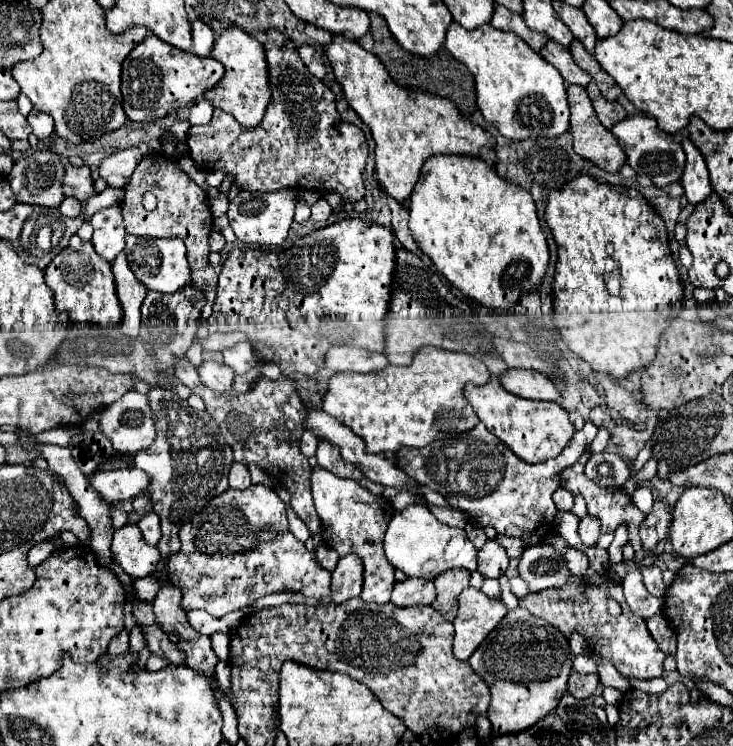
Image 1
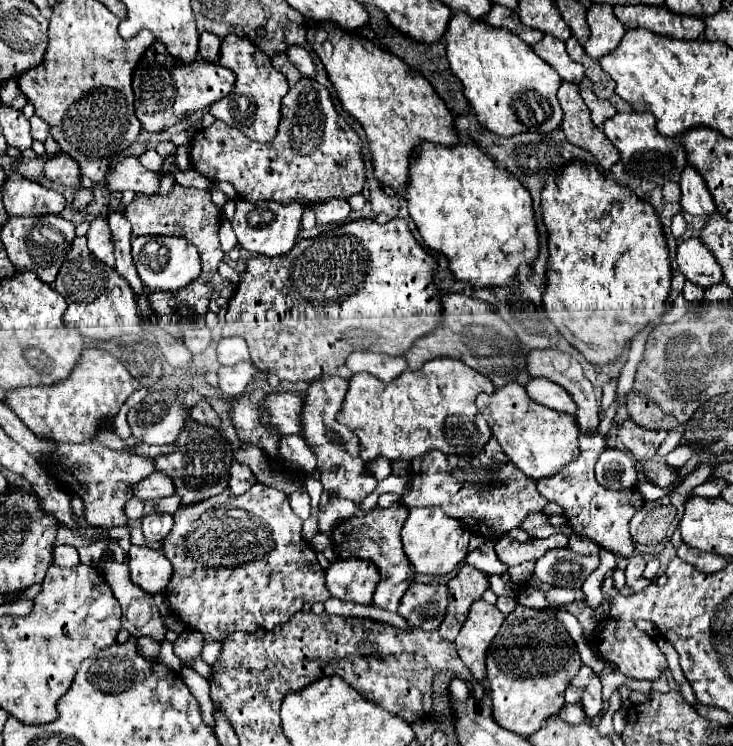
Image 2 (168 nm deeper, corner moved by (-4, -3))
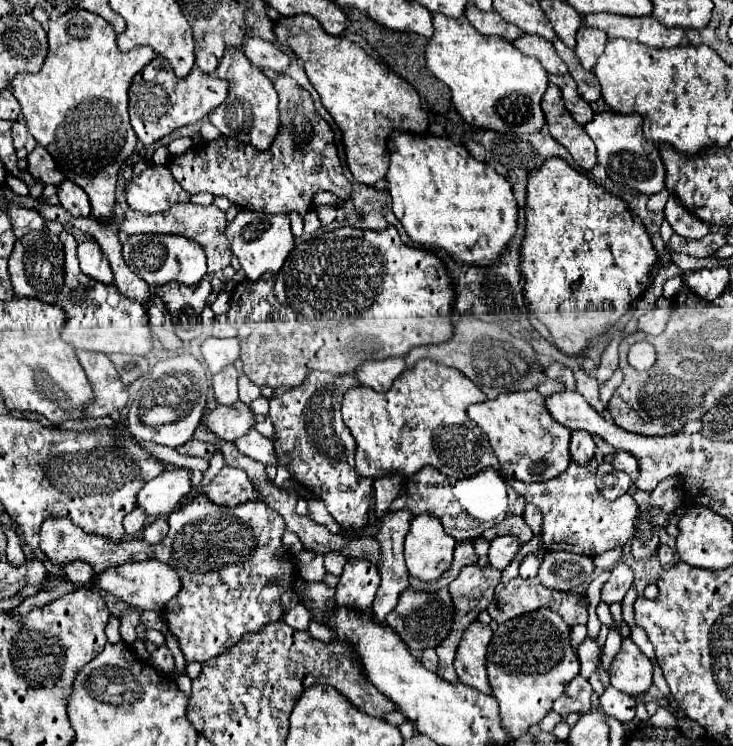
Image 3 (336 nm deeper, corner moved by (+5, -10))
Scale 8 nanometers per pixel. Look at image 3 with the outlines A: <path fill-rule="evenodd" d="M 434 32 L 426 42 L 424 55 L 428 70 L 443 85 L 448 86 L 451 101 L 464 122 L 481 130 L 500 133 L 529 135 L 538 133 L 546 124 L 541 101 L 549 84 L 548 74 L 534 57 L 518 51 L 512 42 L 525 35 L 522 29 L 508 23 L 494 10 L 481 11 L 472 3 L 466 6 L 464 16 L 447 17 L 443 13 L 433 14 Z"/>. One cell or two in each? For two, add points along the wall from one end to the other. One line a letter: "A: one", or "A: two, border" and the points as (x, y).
A: two, border (465, 15), (465, 18), (482, 34), (499, 36), (511, 42)

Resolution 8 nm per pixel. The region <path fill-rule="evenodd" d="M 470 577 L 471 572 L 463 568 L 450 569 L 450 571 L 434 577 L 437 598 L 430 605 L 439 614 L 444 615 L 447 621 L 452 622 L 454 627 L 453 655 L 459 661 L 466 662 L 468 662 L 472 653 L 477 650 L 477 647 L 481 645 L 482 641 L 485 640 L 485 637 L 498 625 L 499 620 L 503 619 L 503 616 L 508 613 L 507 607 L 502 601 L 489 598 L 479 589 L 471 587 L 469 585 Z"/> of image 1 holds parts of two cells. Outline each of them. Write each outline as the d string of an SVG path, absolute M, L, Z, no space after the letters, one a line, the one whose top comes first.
M463 568L450 569L450 571L434 577L437 598L430 606L439 614L444 615L447 621L452 622L455 619L455 612L458 610L458 597L464 589L470 586L470 577L471 572Z
M471 586L464 589L458 597L458 610L452 621L453 655L459 661L468 662L472 653L506 613L508 610L502 601L489 598L485 593Z

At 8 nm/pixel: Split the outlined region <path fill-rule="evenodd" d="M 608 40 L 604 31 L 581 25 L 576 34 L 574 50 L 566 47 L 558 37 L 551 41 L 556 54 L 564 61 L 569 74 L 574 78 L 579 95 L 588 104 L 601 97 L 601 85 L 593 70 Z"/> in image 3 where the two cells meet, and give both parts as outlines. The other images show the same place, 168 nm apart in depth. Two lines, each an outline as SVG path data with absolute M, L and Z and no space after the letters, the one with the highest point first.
M581 25L576 34L576 47L574 54L578 57L582 67L593 71L596 63L606 48L608 36L604 31Z
M558 37L551 41L554 45L556 54L564 61L568 67L569 74L574 78L578 93L588 104L599 100L601 97L601 85L593 71L588 71L582 67L574 51L562 42Z

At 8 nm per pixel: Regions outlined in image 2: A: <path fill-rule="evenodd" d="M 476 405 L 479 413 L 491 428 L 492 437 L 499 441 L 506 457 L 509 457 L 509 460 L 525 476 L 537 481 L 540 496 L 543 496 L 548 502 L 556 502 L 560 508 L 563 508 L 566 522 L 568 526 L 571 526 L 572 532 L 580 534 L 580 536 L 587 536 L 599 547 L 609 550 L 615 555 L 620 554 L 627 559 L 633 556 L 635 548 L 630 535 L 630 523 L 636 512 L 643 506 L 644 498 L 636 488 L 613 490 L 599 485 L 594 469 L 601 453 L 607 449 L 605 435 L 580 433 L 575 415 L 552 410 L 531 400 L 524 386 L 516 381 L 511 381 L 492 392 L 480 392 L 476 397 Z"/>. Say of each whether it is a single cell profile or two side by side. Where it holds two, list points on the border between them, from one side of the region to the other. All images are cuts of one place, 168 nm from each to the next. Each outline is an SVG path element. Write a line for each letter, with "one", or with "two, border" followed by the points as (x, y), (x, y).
A: two, border (580, 433), (577, 439), (579, 452), (576, 457), (553, 475), (536, 480)

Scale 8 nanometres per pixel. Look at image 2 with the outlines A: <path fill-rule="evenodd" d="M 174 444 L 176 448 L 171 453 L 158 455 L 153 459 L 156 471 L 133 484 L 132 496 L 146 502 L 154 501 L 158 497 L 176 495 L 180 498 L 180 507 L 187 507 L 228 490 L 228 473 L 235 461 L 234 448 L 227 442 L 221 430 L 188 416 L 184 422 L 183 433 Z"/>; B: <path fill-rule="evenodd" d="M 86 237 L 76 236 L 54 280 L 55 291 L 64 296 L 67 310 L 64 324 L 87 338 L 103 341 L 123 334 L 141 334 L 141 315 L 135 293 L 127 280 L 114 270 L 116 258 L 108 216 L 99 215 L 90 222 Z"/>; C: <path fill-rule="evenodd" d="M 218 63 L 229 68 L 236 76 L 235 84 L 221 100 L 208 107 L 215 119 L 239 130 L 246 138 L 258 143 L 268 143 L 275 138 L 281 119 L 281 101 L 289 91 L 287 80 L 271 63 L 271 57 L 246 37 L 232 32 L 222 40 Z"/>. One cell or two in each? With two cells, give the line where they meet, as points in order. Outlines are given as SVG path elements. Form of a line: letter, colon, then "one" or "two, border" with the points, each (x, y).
A: two, border (156, 471), (162, 471), (170, 479), (173, 484), (174, 494)
B: two, border (86, 237), (88, 249), (97, 258), (113, 267)
C: one

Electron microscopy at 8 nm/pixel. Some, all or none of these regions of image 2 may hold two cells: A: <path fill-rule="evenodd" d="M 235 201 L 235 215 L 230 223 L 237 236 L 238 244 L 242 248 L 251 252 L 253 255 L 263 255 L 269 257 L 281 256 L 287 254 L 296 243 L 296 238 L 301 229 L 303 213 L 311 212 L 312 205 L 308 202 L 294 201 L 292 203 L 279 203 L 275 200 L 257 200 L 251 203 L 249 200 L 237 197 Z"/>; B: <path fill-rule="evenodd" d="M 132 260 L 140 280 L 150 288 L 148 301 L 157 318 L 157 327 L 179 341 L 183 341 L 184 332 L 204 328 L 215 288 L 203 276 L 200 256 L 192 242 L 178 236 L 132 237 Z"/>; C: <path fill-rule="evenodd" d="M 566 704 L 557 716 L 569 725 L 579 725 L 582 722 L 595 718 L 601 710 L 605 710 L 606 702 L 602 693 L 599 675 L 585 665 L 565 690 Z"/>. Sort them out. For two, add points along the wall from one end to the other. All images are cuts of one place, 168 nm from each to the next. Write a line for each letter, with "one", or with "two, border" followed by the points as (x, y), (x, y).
A: one
B: two, border (202, 276), (198, 276), (191, 283), (174, 292), (150, 291)
C: two, border (566, 703), (577, 704), (583, 710), (587, 719)

